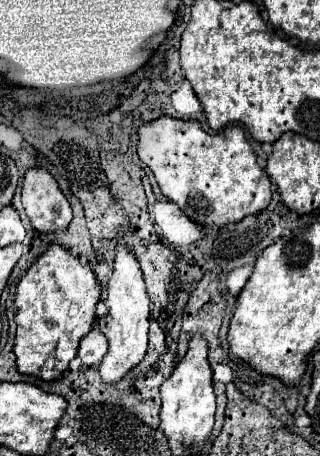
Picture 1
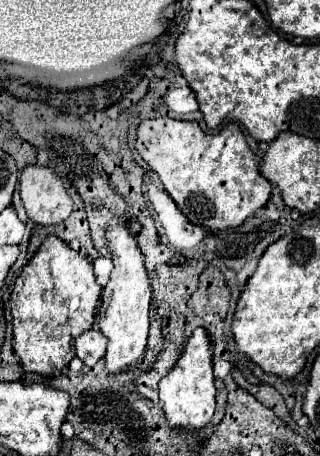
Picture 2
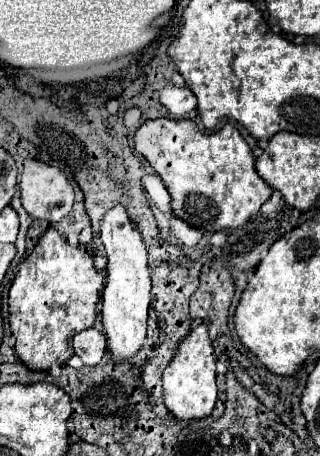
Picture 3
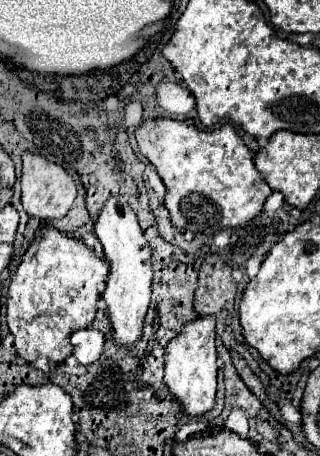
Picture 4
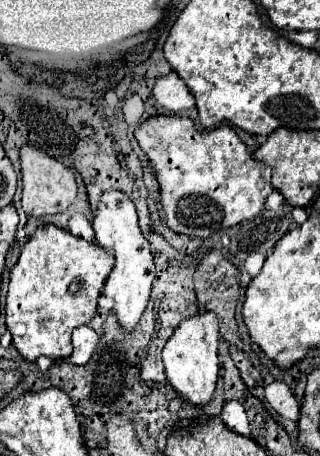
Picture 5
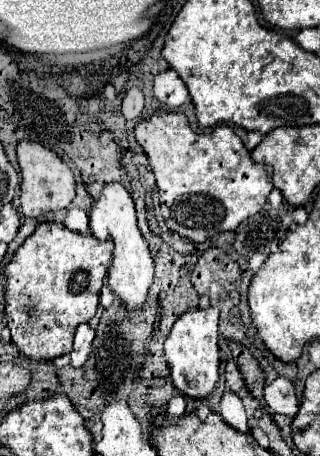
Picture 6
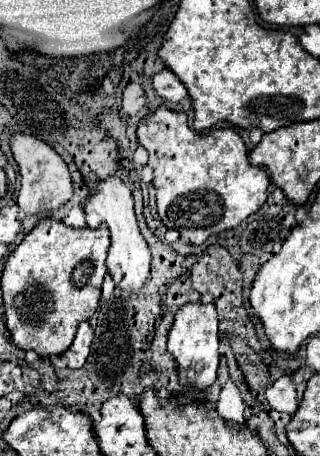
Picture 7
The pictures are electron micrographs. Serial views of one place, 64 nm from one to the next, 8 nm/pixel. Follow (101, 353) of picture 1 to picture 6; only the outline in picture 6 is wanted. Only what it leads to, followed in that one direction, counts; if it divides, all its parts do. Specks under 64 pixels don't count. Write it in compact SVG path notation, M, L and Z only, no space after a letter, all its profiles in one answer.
M80 324L76 328L74 348L70 352L70 366L80 368L86 362L90 350L92 350L92 340L94 340L94 330L88 324Z

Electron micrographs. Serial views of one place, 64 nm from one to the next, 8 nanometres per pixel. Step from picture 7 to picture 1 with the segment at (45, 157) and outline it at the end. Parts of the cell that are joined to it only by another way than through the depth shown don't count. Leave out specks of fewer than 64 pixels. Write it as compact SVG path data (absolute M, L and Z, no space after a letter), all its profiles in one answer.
M28 168L22 182L22 206L38 232L66 230L72 208L46 168Z

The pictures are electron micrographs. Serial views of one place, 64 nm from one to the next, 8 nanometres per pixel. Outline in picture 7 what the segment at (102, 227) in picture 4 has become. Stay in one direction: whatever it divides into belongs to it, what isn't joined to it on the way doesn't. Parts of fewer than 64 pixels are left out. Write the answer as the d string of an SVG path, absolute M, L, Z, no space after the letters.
M120 178L102 180L96 192L86 198L84 216L86 216L88 228L98 228L102 222L106 222L110 230L110 248L108 248L106 266L116 286L120 286L122 290L132 290L132 292L140 290L150 276L150 248L138 230L130 188Z

